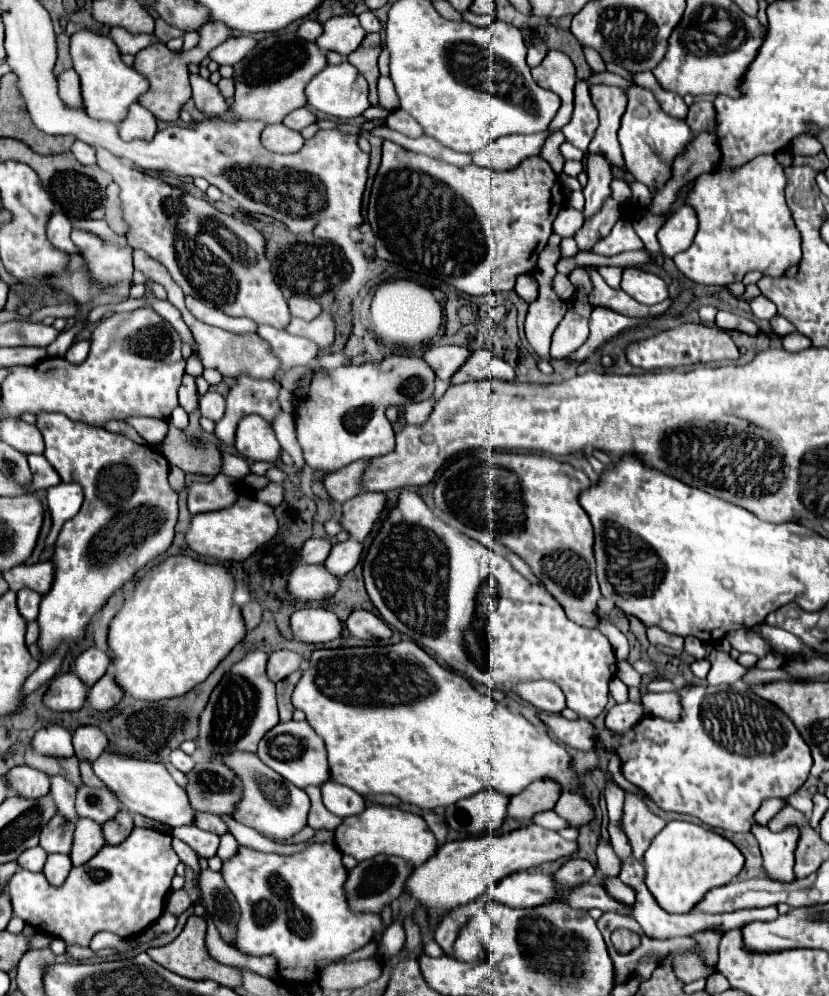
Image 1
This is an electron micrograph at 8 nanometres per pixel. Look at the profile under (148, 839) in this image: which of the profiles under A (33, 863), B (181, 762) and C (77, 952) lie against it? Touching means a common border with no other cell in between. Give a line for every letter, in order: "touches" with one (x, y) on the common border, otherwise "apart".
A: touches (30, 871)
B: apart
C: touches (77, 944)

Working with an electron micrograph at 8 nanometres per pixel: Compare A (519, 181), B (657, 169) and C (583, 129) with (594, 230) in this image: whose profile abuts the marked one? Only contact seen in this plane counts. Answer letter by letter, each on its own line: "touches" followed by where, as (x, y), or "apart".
A: apart
B: apart
C: apart

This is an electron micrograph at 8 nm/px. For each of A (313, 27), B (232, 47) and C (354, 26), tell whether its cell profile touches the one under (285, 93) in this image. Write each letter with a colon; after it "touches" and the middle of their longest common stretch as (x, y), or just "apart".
A: touches (303, 37)
B: touches (246, 55)
C: touches (319, 47)

